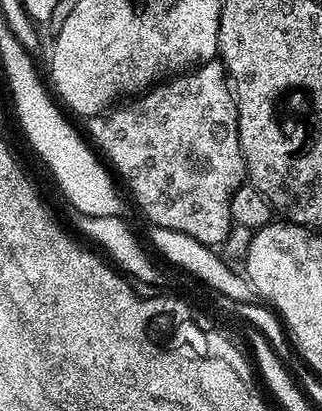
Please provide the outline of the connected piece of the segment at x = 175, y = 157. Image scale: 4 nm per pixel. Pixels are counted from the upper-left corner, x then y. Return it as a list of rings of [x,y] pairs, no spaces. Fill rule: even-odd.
[[[221,59],[209,60],[189,72],[159,82],[137,98],[89,117],[88,124],[93,147],[118,176],[122,175],[127,190],[134,195],[139,210],[150,219],[151,225],[179,231],[209,246],[226,242],[232,227],[230,199],[244,183],[246,163],[238,137],[238,103],[234,101],[232,81]]]

